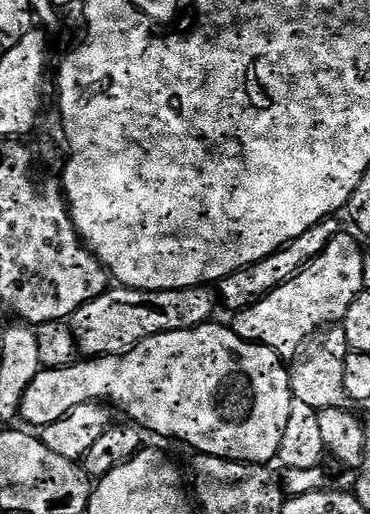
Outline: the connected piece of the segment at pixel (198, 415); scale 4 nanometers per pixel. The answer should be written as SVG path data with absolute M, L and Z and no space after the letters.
M216 323L154 334L154 338L146 338L146 342L134 346L134 350L124 356L97 356L81 359L65 368L44 368L38 378L30 382L30 390L26 390L22 398L19 419L33 424L28 425L33 429L42 430L47 424L58 422L58 418L70 414L74 406L107 402L113 409L121 408L128 415L125 417L143 428L145 433L152 435L153 432L168 440L181 440L206 456L267 465L277 459L290 421L294 397L289 369L274 349L243 340L231 326L224 325L223 328Z

